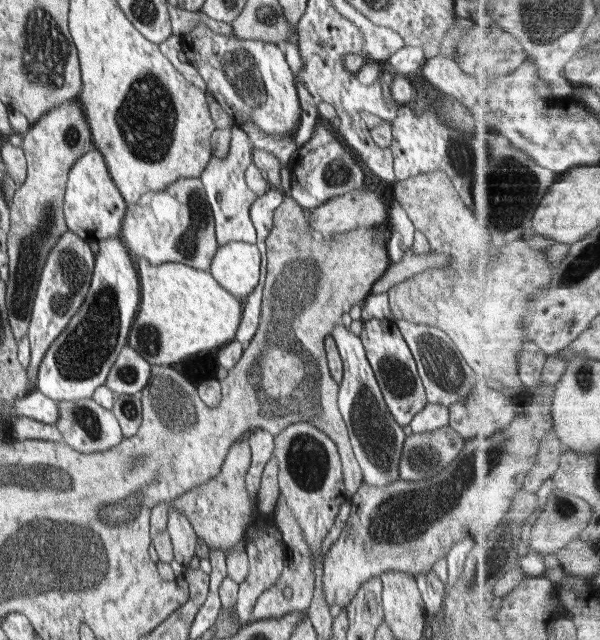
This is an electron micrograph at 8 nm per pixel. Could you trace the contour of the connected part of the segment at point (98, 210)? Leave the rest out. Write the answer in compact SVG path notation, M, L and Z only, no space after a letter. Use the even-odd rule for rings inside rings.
M93 147L82 155L69 171L63 205L68 229L88 243L118 236L127 206L120 190L112 181L104 156Z

